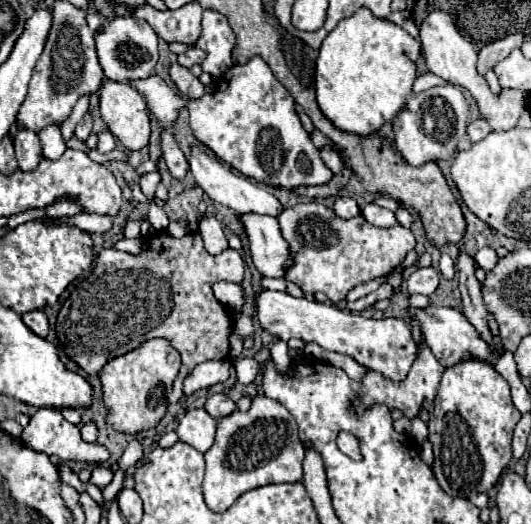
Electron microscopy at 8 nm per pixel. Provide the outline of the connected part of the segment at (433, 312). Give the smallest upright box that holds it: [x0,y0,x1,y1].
[407,305,497,367]

